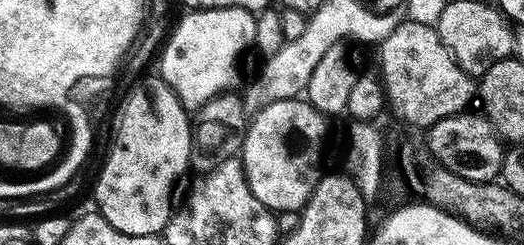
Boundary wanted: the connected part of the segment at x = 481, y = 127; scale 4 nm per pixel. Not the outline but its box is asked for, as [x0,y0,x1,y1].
[427,113,506,183]

